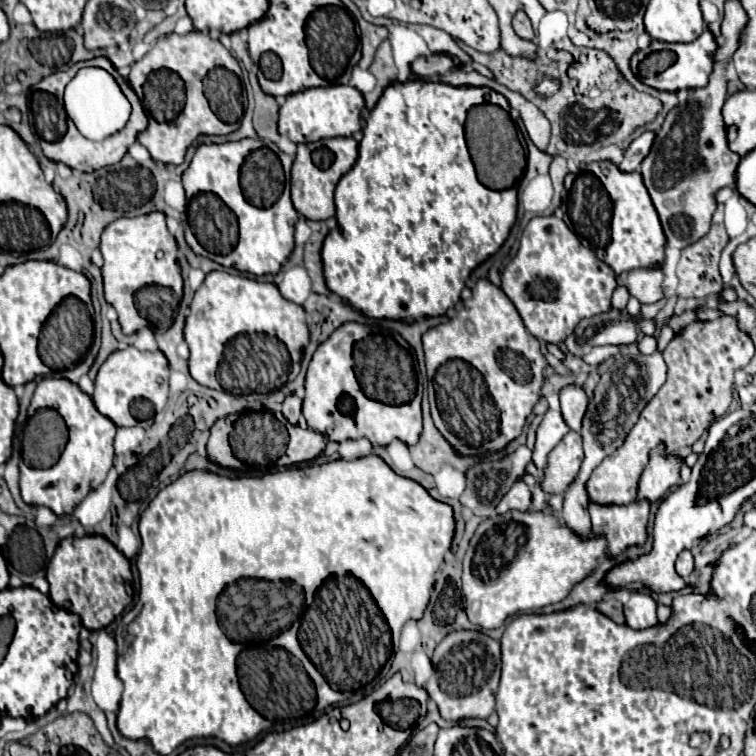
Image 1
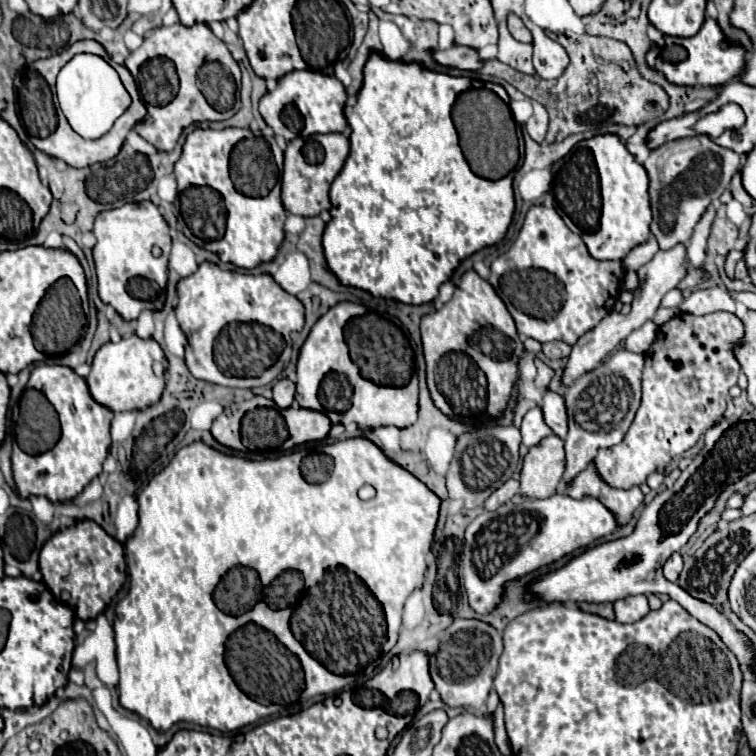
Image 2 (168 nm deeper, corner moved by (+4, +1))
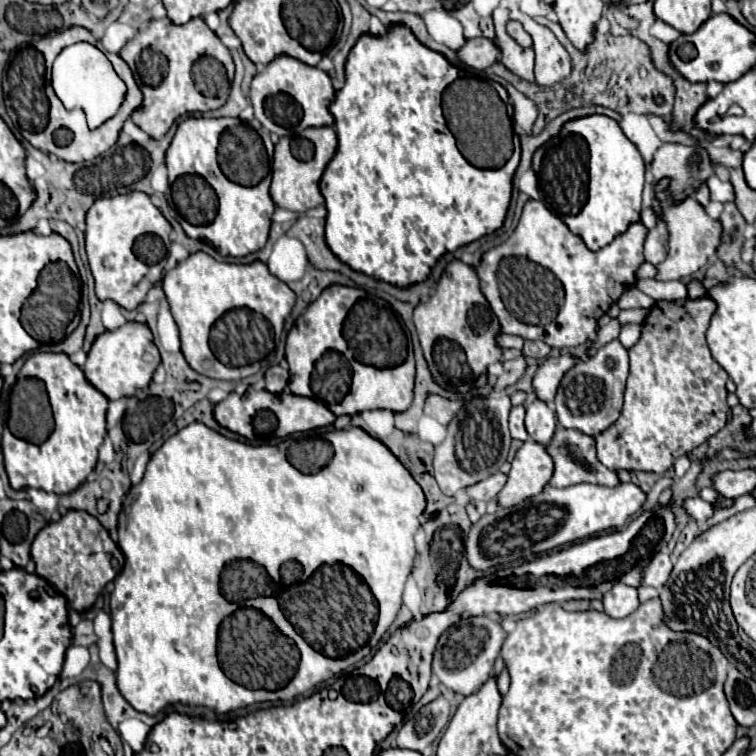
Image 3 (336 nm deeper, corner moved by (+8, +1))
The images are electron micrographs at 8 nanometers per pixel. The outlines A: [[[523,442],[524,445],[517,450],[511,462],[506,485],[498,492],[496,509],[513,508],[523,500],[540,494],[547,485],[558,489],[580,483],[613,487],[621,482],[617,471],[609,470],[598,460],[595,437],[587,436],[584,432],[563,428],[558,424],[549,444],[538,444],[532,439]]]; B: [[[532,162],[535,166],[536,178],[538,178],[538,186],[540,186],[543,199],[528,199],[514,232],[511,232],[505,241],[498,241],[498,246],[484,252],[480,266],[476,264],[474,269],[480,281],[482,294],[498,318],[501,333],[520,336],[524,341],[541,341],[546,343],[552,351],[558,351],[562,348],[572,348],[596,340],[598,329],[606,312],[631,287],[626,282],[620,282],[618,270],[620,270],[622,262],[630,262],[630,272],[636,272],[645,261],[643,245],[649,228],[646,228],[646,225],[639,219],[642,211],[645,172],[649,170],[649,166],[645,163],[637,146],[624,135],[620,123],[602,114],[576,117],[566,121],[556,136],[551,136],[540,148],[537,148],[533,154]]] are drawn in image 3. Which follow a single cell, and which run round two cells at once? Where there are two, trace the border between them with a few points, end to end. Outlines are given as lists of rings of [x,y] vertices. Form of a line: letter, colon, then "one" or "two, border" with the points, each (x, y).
A: two, border (545, 445), (545, 451), (553, 462), (553, 471), (547, 482), (548, 484)
B: two, border (542, 200), (591, 250), (604, 247), (616, 235), (621, 234), (634, 221), (638, 220)

